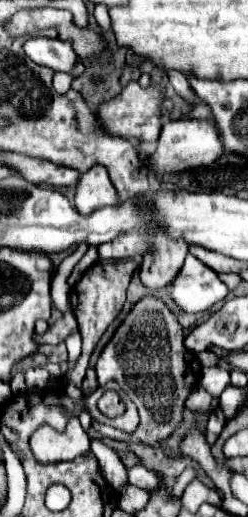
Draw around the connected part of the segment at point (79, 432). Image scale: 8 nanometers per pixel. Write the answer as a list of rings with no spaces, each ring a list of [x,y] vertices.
[[[69,419],[67,431],[50,434],[49,425],[40,426],[31,437],[31,451],[43,463],[69,461],[83,453],[91,453],[91,441],[81,427],[79,419]]]

